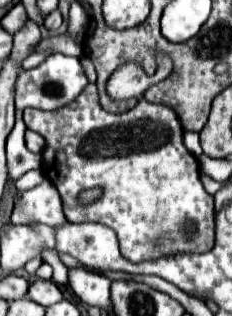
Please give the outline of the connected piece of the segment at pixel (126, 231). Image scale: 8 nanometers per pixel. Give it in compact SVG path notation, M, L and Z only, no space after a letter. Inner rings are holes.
M89 84L67 108L55 112L27 108L27 112L23 112L23 120L29 130L35 130L45 138L45 148L41 152L41 170L45 178L49 178L51 184L59 190L69 222L99 222L113 228L119 236L121 254L131 262L155 260L177 252L209 252L213 248L213 196L207 194L201 184L197 158L185 148L183 128L179 126L179 120L175 118L175 112L171 108L167 108L165 104L139 100L133 110L125 114L111 114L101 108L97 86ZM89 188L101 188L101 198L91 204L79 204L79 194ZM189 224L193 224L191 238L185 238Z

